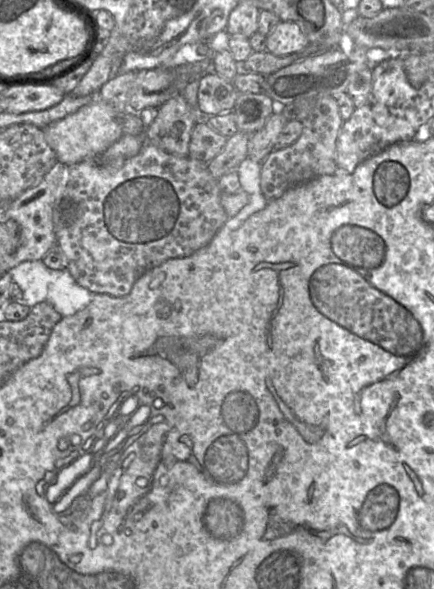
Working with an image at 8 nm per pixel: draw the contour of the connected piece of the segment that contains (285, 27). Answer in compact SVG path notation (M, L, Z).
M281 21L266 37L266 49L276 56L298 53L309 45L302 28L295 22Z

